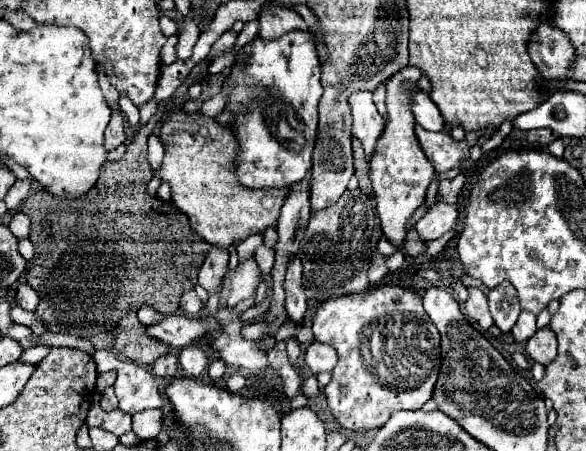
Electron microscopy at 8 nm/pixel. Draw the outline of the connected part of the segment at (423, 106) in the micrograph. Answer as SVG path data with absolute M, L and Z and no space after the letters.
M418 92L416 96L412 96L412 114L424 130L432 130L432 132L444 130L444 118L440 116L440 110L426 92Z

